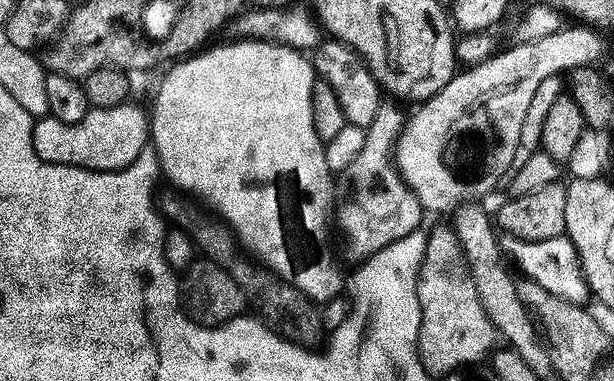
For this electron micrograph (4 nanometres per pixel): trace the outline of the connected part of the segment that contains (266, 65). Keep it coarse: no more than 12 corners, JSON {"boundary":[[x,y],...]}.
{"boundary":[[258,40],[169,67],[176,190],[315,302],[344,276],[313,61]]}

